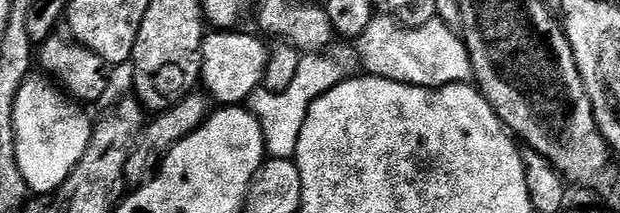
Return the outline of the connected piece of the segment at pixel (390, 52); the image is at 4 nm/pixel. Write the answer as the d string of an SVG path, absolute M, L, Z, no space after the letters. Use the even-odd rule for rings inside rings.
M436 18L419 28L394 26L391 29L390 44L366 44L362 48L362 64L366 67L363 69L369 75L421 88L464 84L473 77L466 43L451 25Z

